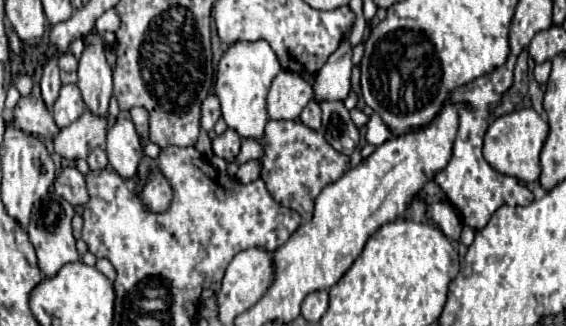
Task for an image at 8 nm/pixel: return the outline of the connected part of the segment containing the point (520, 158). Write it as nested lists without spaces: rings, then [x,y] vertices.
[[[532,107],[518,109],[512,113],[506,113],[488,127],[484,137],[484,159],[492,169],[498,173],[516,177],[524,183],[536,181],[540,177],[540,151],[546,143],[550,125],[546,119],[542,119]]]

